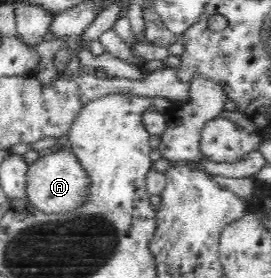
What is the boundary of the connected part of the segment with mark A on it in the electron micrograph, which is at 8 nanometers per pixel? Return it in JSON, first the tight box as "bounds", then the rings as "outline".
{"bounds":[25,148,87,213],"outline":[[[67,148],[39,157],[29,165],[25,184],[25,202],[47,213],[73,209],[83,201],[87,189],[87,176],[75,156]]]}

